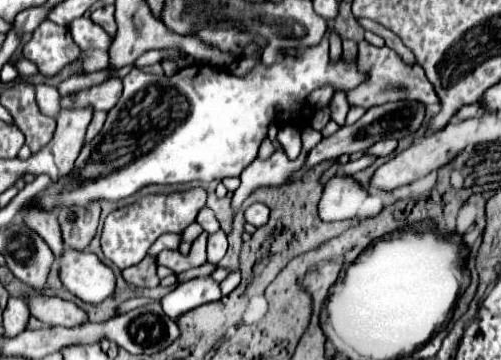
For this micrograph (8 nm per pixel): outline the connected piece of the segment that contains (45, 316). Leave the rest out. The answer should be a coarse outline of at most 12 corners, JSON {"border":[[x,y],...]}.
{"border":[[23,297],[29,313],[47,325],[77,327],[85,313],[59,297]]}

